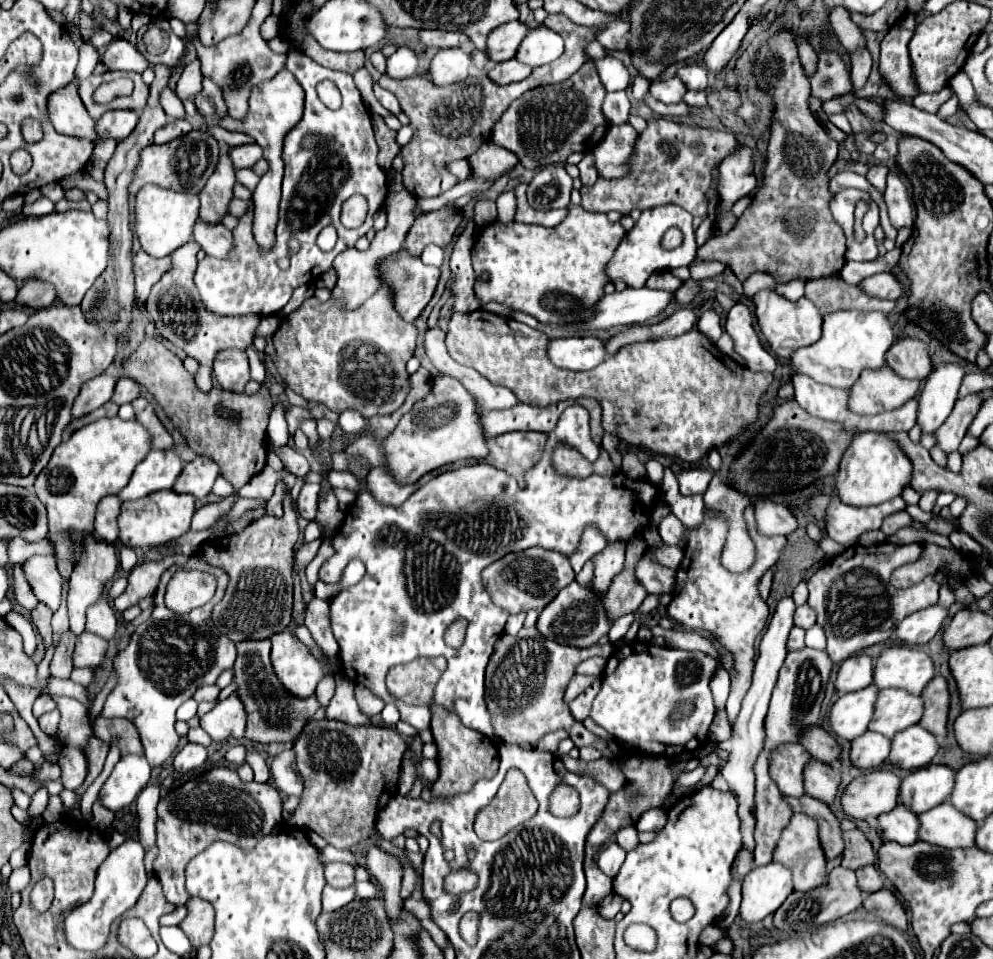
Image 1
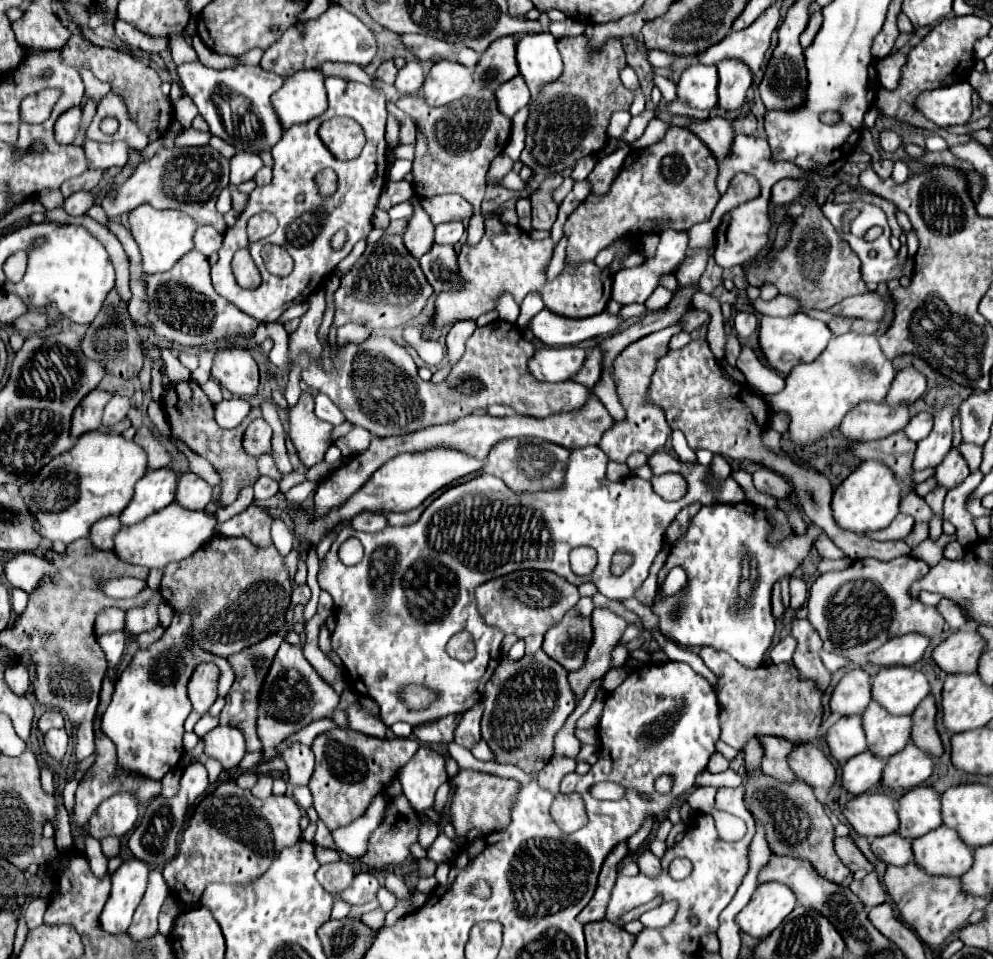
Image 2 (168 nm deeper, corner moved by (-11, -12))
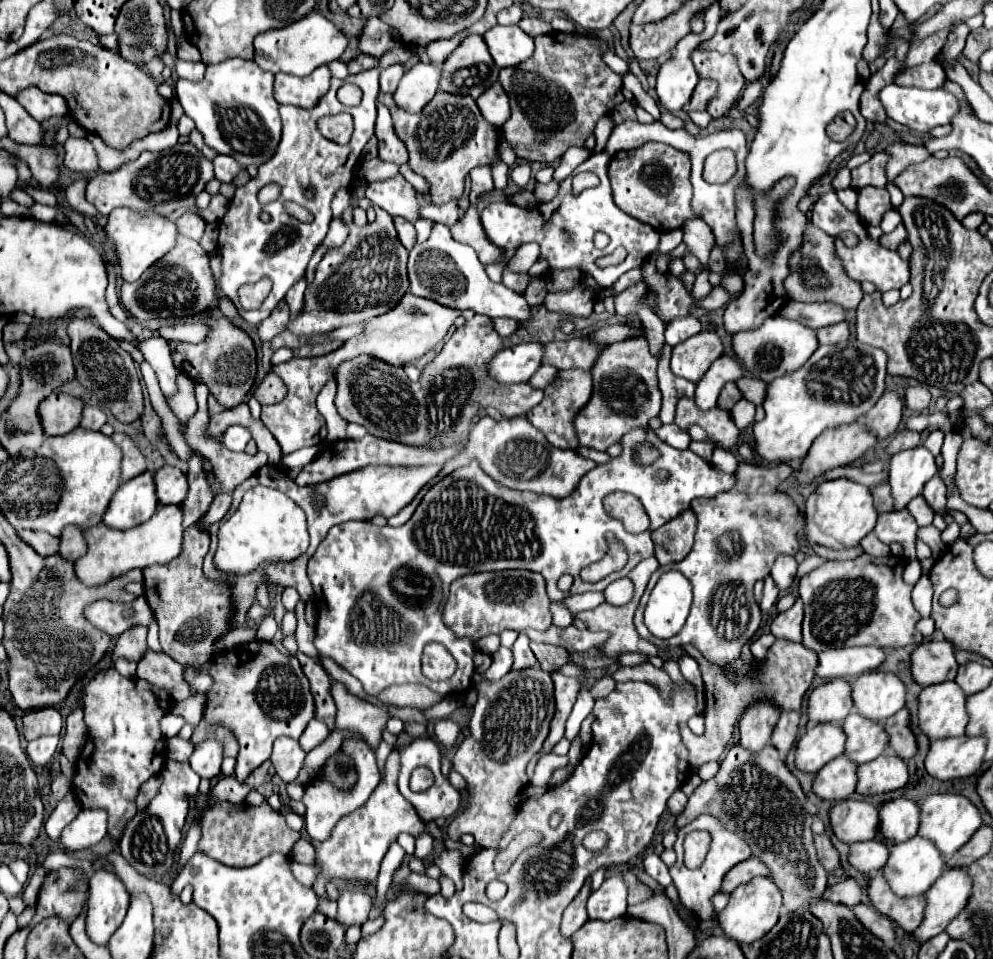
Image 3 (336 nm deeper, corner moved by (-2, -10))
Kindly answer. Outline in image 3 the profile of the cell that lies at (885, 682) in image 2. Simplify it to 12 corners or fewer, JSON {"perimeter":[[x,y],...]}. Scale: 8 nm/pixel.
{"perimeter":[[865,672],[851,684],[863,718],[885,722],[905,706],[891,672]]}

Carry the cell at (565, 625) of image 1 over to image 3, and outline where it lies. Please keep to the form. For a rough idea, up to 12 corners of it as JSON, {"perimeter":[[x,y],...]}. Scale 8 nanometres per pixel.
{"perimeter":[[535,644],[531,650],[545,672],[569,662],[561,646]]}

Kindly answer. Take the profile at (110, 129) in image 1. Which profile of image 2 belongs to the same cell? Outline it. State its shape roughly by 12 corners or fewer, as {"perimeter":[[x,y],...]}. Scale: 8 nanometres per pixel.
{"perimeter":[[84,140],[90,168],[124,166],[130,144]]}

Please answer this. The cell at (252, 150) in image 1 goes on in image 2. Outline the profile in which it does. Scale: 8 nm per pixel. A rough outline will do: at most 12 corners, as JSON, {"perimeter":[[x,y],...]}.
{"perimeter":[[252,152],[232,156],[232,184],[252,180],[262,160]]}

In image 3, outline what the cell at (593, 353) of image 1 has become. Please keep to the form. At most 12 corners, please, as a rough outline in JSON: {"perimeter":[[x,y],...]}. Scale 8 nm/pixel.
{"perimeter":[[539,342],[503,348],[487,364],[491,380],[527,382],[541,366]]}

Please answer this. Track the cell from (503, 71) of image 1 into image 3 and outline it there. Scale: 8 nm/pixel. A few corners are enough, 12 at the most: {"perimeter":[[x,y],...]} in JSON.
{"perimeter":[[499,86],[477,98],[483,118],[493,126],[503,126],[509,118],[509,98]]}

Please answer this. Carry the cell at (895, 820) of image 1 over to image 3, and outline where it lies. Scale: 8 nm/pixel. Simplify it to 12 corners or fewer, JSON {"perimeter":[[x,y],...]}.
{"perimeter":[[877,840],[849,846],[849,864],[871,876],[887,862]]}

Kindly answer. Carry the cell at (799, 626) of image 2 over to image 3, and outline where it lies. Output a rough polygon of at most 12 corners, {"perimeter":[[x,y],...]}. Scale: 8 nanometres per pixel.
{"perimeter":[[803,602],[775,616],[775,638],[801,642]]}

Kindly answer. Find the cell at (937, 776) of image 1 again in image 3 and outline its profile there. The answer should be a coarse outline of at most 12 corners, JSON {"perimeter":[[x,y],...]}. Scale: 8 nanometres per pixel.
{"perimeter":[[885,802],[879,834],[891,846],[917,834],[919,806]]}

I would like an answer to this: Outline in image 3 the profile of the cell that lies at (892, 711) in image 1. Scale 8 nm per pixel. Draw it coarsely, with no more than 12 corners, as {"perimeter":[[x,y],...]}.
{"perimeter":[[851,712],[843,722],[845,756],[871,762],[887,750],[881,722]]}

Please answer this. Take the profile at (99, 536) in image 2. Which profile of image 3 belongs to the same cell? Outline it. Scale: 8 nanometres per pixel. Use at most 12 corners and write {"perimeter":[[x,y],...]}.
{"perimeter":[[63,528],[57,554],[77,560],[87,552],[83,530]]}

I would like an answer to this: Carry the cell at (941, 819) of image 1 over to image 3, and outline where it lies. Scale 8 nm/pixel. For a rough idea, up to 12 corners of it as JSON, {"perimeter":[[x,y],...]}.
{"perimeter":[[915,836],[889,848],[883,876],[899,898],[927,892],[945,858]]}

